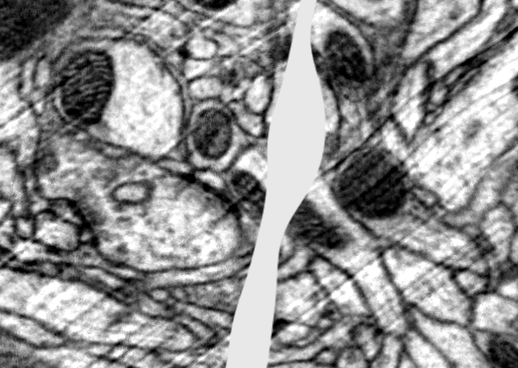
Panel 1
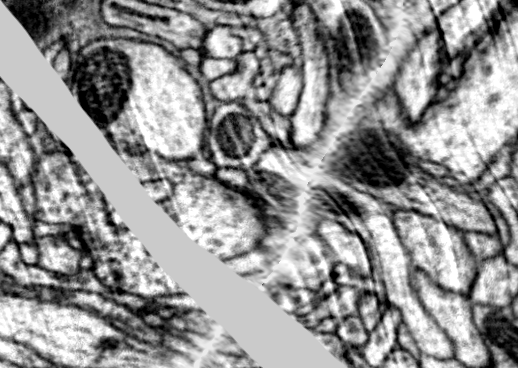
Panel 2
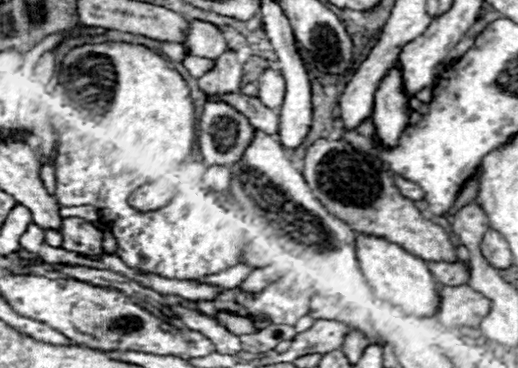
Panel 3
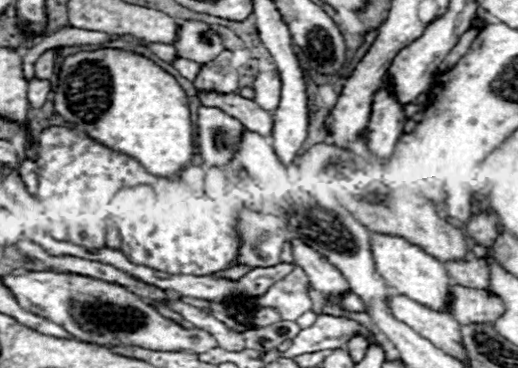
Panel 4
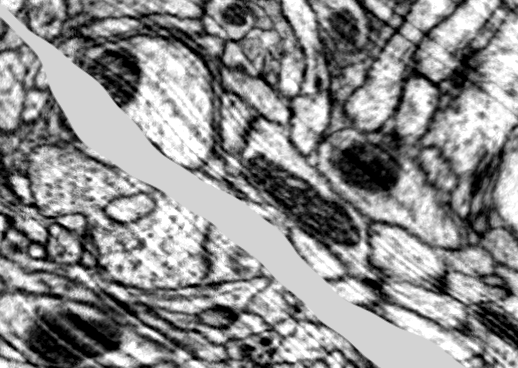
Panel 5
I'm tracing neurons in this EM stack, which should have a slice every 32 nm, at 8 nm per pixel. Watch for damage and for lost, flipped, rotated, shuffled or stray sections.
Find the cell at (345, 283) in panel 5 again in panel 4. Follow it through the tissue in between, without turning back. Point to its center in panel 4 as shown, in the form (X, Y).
(350, 302)

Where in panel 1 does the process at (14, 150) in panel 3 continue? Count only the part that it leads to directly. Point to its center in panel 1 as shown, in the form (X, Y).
(0, 170)

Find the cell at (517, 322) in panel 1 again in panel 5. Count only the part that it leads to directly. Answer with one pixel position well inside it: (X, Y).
(471, 290)

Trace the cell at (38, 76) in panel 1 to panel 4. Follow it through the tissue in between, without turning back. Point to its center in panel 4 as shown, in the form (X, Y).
(44, 69)

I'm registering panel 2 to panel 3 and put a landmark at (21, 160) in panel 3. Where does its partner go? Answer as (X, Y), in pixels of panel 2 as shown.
(0, 177)

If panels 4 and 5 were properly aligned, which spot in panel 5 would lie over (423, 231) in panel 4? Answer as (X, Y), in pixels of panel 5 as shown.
(421, 223)

